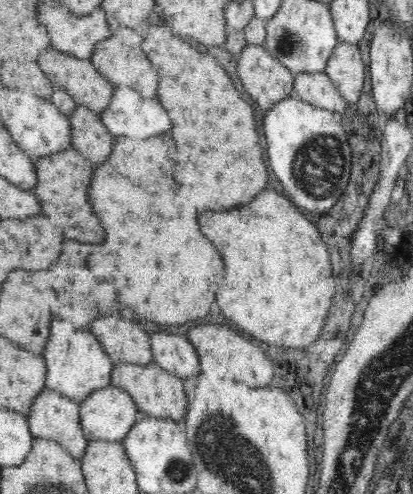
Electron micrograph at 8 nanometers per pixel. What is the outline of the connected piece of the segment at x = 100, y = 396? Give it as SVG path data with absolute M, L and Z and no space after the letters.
M111 384L96 388L79 405L80 427L89 441L123 443L141 415L131 396L123 388Z

